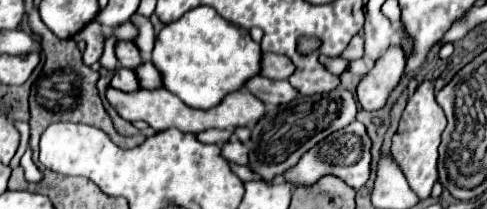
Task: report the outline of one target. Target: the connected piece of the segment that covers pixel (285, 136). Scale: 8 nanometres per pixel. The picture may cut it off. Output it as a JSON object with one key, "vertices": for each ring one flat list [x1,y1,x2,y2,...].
{"vertices":[[342,88,326,94,298,96,290,104,278,106,276,112,268,112,254,128,250,138,250,168,262,178,270,180,294,166,300,156,324,140,328,134,348,126,356,118,356,98]]}

